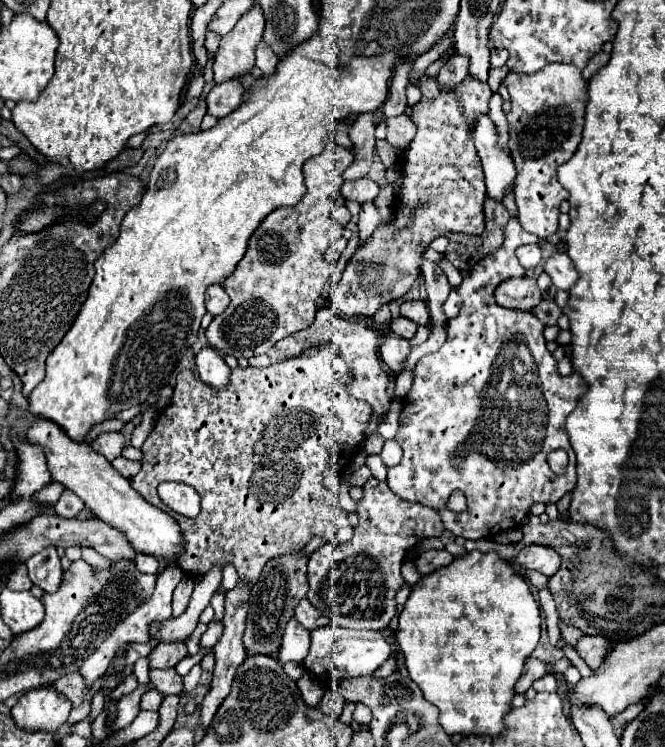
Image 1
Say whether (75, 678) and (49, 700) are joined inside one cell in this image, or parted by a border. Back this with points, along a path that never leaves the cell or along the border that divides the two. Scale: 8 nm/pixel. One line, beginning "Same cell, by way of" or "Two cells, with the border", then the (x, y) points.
Two cells, with the border (47, 686), (51, 687), (53, 690), (63, 693), (70, 700), (70, 703), (72, 703), (73, 708)

